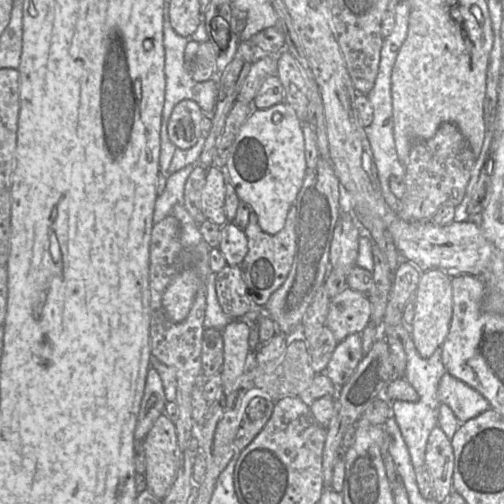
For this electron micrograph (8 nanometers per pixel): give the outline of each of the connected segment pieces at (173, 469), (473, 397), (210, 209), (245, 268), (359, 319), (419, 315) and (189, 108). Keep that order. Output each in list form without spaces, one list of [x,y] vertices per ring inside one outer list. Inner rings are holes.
[[[161,414],[144,438],[145,479],[148,491],[163,500],[180,467],[175,424]]]
[[[446,372],[438,386],[438,398],[448,405],[460,423],[465,423],[492,408],[477,390]]]
[[[210,166],[206,172],[206,183],[202,191],[203,213],[206,219],[218,226],[226,223],[225,182],[221,170]]]
[[[291,206],[284,227],[277,234],[270,235],[260,228],[255,212],[250,212],[248,225],[244,229],[248,252],[240,264],[240,269],[247,285],[248,297],[254,307],[264,308],[272,293],[284,283],[289,274],[295,253],[295,223],[296,209]]]
[[[346,287],[330,298],[326,326],[341,342],[348,335],[361,333],[371,321],[371,303],[368,296]]]
[[[440,269],[421,272],[415,292],[415,312],[410,329],[415,347],[422,358],[429,358],[446,339],[453,311],[451,277]]]
[[[182,100],[173,109],[167,126],[172,144],[182,150],[193,147],[202,136],[203,112],[192,100]]]

